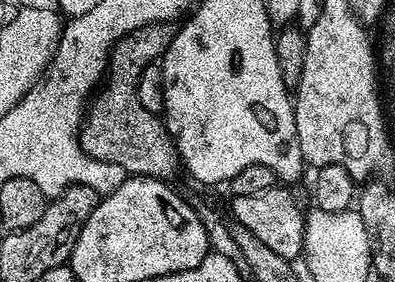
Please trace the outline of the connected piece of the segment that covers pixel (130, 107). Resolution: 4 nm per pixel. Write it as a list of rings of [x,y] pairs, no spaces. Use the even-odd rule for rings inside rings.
[[[173,22],[148,24],[113,43],[113,48],[109,51],[109,63],[105,65],[104,77],[96,89],[95,95],[88,101],[79,133],[81,149],[98,165],[114,164],[115,167],[122,168],[125,174],[153,176],[155,172],[153,164],[174,163],[176,165],[178,163],[177,146],[165,129],[164,119],[151,114],[151,110],[145,109],[143,102],[139,102],[139,78],[143,78],[143,70],[147,70],[149,64],[158,63],[164,57],[177,30],[178,25]]]

